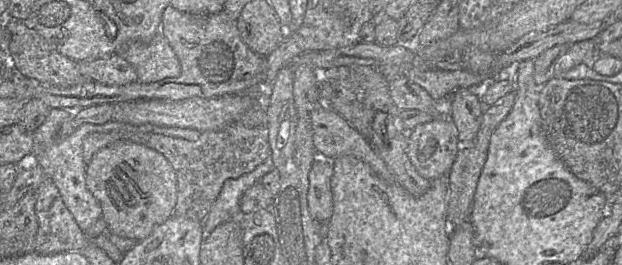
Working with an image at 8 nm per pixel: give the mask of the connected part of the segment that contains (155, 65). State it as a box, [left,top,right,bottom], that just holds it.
[118,34,181,84]

